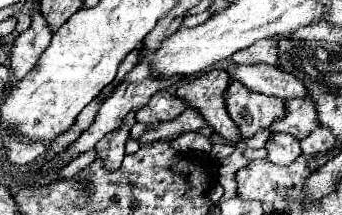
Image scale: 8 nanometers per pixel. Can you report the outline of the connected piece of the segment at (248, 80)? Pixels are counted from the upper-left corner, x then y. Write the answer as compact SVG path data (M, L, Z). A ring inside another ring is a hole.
M227 64L227 74L231 80L239 80L247 88L261 94L273 94L279 98L307 98L305 86L291 74L271 68L267 64Z

